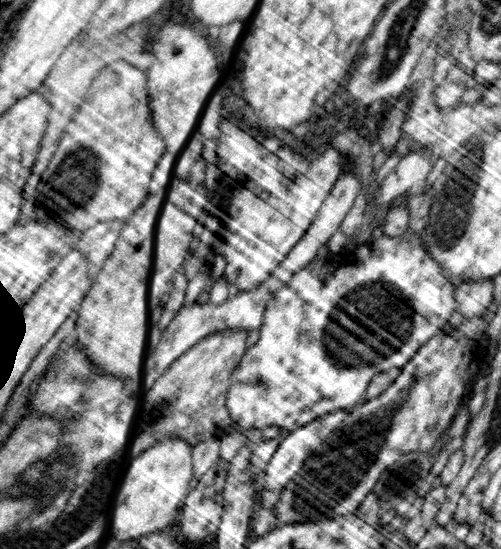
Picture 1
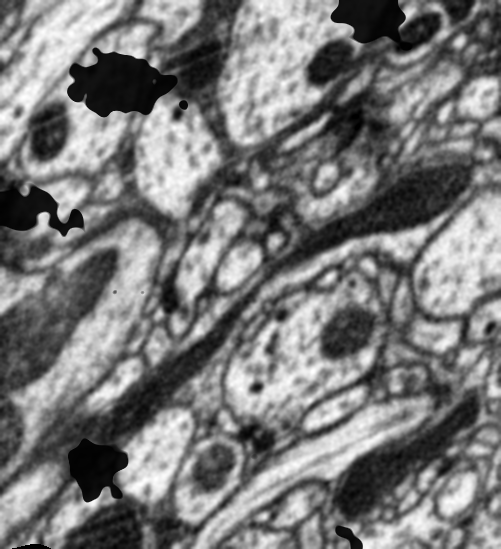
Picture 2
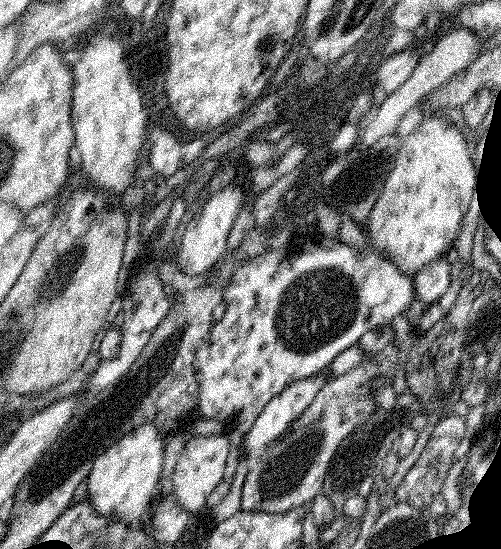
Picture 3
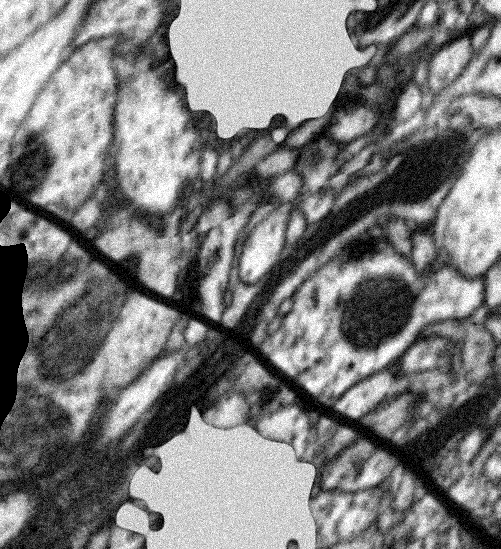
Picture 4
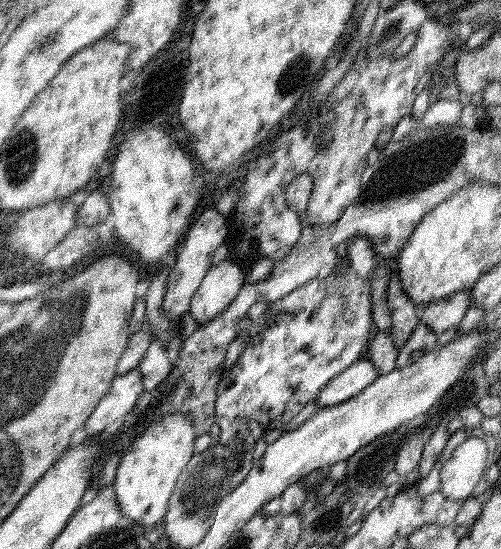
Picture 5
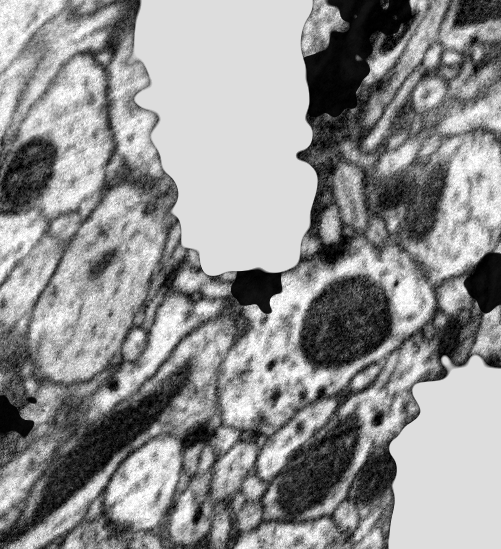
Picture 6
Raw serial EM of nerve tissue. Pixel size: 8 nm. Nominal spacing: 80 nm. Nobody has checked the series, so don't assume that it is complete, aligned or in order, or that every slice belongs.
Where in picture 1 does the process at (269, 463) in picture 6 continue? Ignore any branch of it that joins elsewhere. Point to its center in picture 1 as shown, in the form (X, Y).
(295, 448)

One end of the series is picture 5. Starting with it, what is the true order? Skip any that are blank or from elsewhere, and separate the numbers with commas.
5, 2, 4, 3, 6, 1

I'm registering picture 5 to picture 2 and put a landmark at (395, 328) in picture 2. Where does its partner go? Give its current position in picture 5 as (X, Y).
(391, 305)

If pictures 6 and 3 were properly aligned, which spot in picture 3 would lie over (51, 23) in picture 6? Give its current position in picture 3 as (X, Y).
(8, 23)

